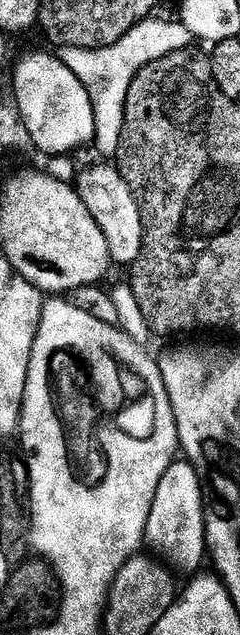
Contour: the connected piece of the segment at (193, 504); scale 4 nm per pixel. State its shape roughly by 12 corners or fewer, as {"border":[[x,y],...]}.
{"border":[[189,461],[155,488],[145,542],[178,575],[207,562],[205,503]]}

